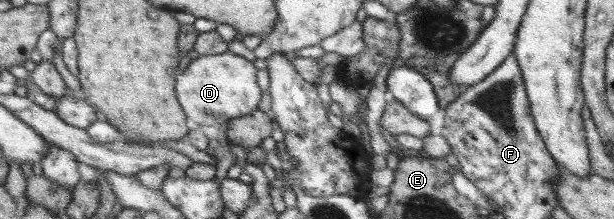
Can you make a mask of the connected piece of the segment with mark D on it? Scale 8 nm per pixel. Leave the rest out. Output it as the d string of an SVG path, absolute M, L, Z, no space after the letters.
M230 50L219 55L201 56L191 61L183 75L177 77L176 96L184 112L188 113L189 119L196 126L228 123L231 117L236 119L248 116L257 110L261 101L257 71L253 62L231 53Z

